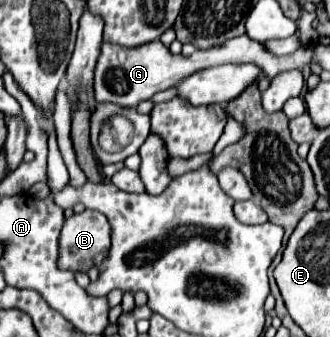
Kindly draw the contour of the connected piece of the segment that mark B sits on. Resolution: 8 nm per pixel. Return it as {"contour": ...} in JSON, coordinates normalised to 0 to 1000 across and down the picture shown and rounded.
{"contour":[[[261,620],[248,632],[224,632],[194,656],[176,721],[182,721],[176,792],[206,798],[218,810],[267,810],[279,792],[303,792],[309,769],[321,769],[333,745],[333,662],[297,626]]]}

